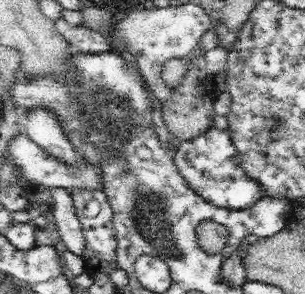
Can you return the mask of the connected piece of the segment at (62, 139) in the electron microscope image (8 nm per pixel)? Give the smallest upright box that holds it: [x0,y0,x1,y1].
[27,108,76,166]

